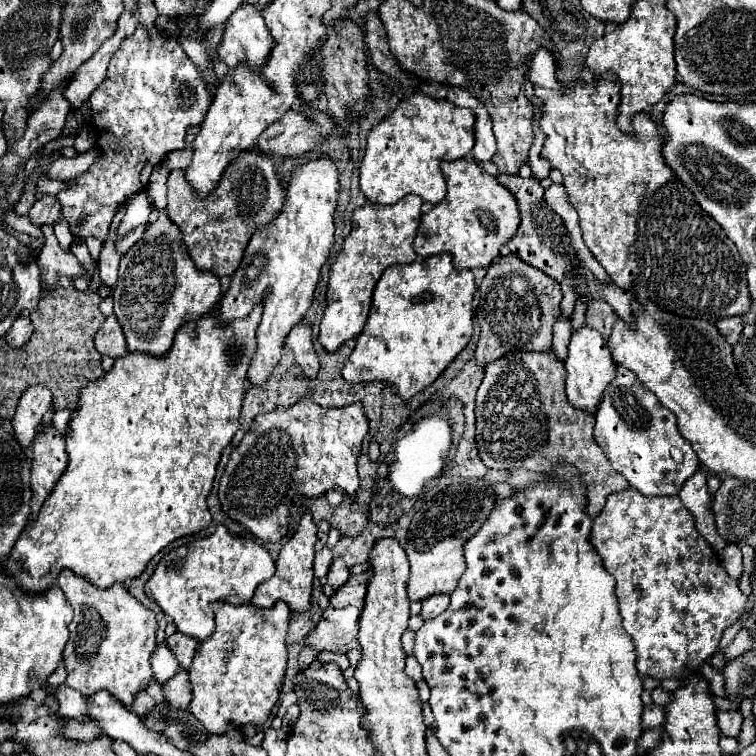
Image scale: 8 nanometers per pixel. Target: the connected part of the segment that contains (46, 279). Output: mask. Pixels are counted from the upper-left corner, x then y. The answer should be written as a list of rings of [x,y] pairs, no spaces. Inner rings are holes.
[[[41,224],[39,226],[43,236],[45,236],[45,248],[41,250],[41,254],[37,256],[37,266],[41,270],[41,282],[43,286],[55,286],[55,280],[59,280],[61,276],[68,278],[77,278],[83,274],[83,266],[73,258],[71,252],[63,252],[53,226],[51,224]]]

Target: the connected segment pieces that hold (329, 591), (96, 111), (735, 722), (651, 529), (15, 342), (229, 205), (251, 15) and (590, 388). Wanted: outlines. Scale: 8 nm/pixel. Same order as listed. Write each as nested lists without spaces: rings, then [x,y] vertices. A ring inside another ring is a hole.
[[[337,558],[337,560],[331,564],[331,568],[329,568],[327,576],[325,576],[325,584],[323,584],[323,592],[325,592],[325,596],[327,596],[327,598],[333,596],[335,590],[347,582],[347,578],[349,578],[349,570],[347,570],[347,566],[343,564],[341,558]]]
[[[137,26],[137,30],[125,38],[119,46],[119,50],[113,54],[107,78],[101,82],[101,86],[91,94],[91,126],[97,134],[97,148],[101,150],[101,158],[79,178],[73,180],[75,186],[69,186],[67,190],[61,190],[57,194],[61,202],[61,210],[65,220],[71,226],[71,232],[77,238],[97,236],[101,240],[107,238],[109,224],[123,202],[135,194],[137,190],[143,190],[143,186],[149,182],[151,170],[163,160],[165,154],[173,150],[185,148],[183,136],[189,126],[201,124],[205,118],[205,112],[211,104],[211,98],[207,94],[203,76],[199,74],[197,66],[191,62],[191,58],[183,52],[183,48],[177,44],[173,36],[163,36],[155,26]]]
[[[729,710],[729,712],[717,712],[717,724],[719,724],[719,728],[721,728],[721,732],[725,734],[725,736],[739,736],[739,732],[741,732],[741,724],[743,724],[743,716],[739,714],[739,712],[733,712],[733,710]]]
[[[627,488],[621,492],[615,492],[607,498],[605,508],[601,510],[601,514],[593,520],[593,530],[591,530],[591,544],[597,548],[605,570],[615,578],[617,586],[615,586],[615,594],[619,598],[619,614],[623,618],[621,626],[627,634],[631,634],[635,646],[637,646],[637,670],[645,676],[657,678],[657,680],[665,680],[665,678],[683,678],[687,670],[691,668],[699,668],[707,658],[711,658],[715,654],[715,650],[719,648],[719,640],[721,634],[727,626],[731,626],[735,620],[741,618],[743,610],[747,608],[747,596],[741,594],[739,590],[739,582],[735,578],[731,578],[725,568],[721,566],[721,560],[717,556],[717,552],[711,548],[711,544],[697,532],[695,528],[695,518],[693,514],[681,504],[681,500],[677,496],[643,496],[641,492],[637,494],[637,490]]]
[[[19,316],[17,322],[13,322],[11,330],[5,334],[5,342],[7,342],[9,346],[21,348],[21,346],[31,338],[31,334],[33,334],[33,324],[31,324],[31,320]]]
[[[243,150],[225,168],[221,180],[207,198],[197,196],[195,188],[187,182],[183,168],[171,170],[167,176],[167,200],[169,218],[179,226],[193,262],[199,270],[209,270],[217,274],[225,290],[233,272],[241,264],[245,246],[257,224],[269,222],[269,218],[273,218],[273,214],[281,210],[285,188],[281,186],[281,178],[269,154]]]
[[[243,2],[227,20],[221,42],[217,46],[217,56],[229,68],[243,62],[253,70],[259,70],[273,48],[273,38],[269,38],[269,30],[265,20],[261,18],[261,10],[255,4]]]
[[[583,324],[579,330],[573,330],[565,370],[567,370],[567,398],[573,402],[573,406],[595,412],[605,386],[609,384],[609,380],[613,380],[615,362],[607,350],[603,336],[589,324]]]

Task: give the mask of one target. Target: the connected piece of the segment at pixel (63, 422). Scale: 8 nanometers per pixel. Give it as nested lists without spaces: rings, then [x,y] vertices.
[[[57,410],[57,414],[53,416],[53,426],[55,426],[57,430],[61,430],[61,434],[65,434],[65,430],[67,430],[69,416],[71,416],[69,410]]]

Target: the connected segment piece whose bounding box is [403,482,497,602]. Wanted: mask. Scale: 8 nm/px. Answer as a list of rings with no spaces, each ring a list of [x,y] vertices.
[[[463,482],[439,492],[415,512],[407,540],[403,542],[411,564],[411,576],[407,582],[407,596],[411,602],[421,602],[433,594],[449,594],[455,590],[465,570],[463,544],[479,530],[481,522],[485,522],[489,510],[495,506],[495,500],[497,498],[491,494],[487,484]]]

